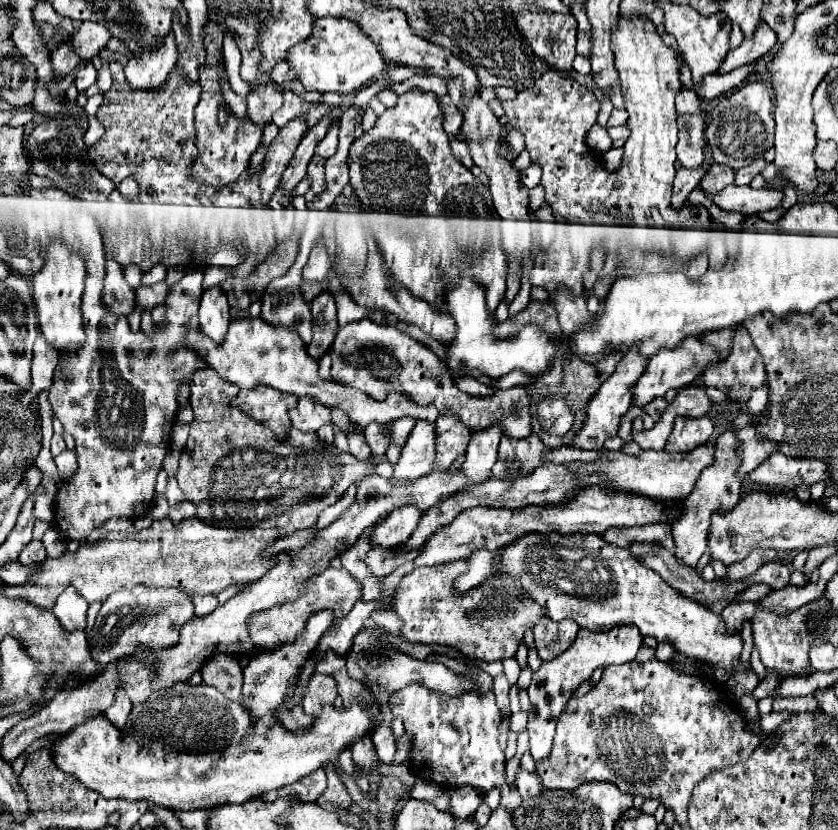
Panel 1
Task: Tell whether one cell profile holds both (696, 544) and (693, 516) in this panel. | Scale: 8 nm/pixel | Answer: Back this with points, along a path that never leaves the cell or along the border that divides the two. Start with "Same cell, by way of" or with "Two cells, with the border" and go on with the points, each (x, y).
Same cell, by way of (688, 530)

